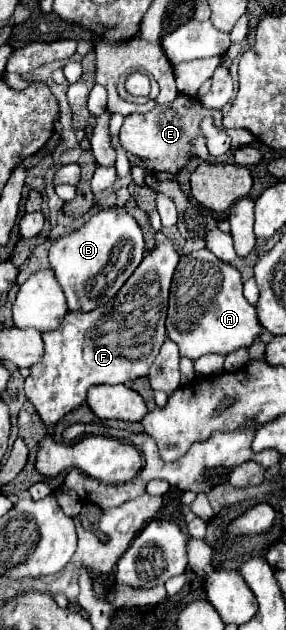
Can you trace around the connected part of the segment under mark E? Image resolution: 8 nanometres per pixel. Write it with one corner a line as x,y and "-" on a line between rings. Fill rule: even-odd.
180,94
174,102
170,104
162,104
156,106
152,112
148,114
130,114
124,118
122,130
120,130
120,144
122,148
126,148
128,152
144,158
148,162
150,172
180,172
186,164
186,160
190,156
200,156
206,162
212,162
204,140
198,134
198,124
202,122
202,118
212,116
214,124
222,130
222,114
218,110
208,110
204,106
200,106
194,98
-
198,144
198,152
194,152
194,146

